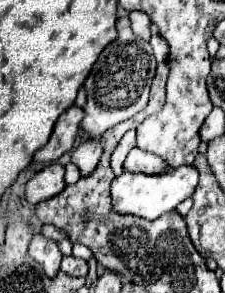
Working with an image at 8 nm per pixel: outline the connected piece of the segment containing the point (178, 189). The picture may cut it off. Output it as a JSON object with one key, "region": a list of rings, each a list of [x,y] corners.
{"region":[[[179,167],[169,169],[165,175],[145,175],[145,173],[129,173],[123,171],[119,177],[111,183],[111,199],[113,199],[113,211],[119,215],[135,215],[143,219],[157,219],[163,213],[173,211],[183,199],[191,197],[197,187],[197,171],[193,167]]]}

